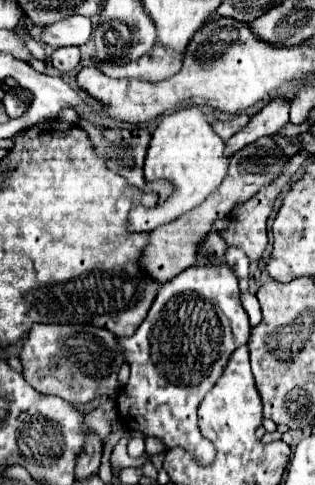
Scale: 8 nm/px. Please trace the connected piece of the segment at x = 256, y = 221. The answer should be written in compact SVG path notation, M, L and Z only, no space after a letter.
M280 177L272 185L258 191L254 199L248 199L246 203L236 205L236 209L232 211L234 223L230 223L228 229L220 233L230 247L242 249L250 257L250 261L258 261L268 245L266 221L284 185L286 181Z

